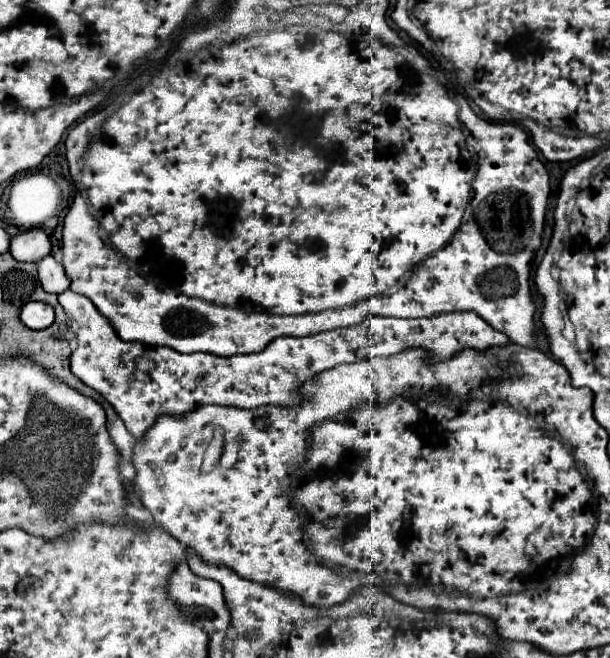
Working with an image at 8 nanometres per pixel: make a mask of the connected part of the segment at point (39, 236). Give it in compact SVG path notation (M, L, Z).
M33 228L13 236L9 252L19 262L39 262L51 252L51 242L41 228Z

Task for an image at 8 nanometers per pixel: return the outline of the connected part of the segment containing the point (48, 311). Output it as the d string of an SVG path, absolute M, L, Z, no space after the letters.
M29 302L21 308L21 322L31 330L49 328L55 320L55 312L45 302Z

